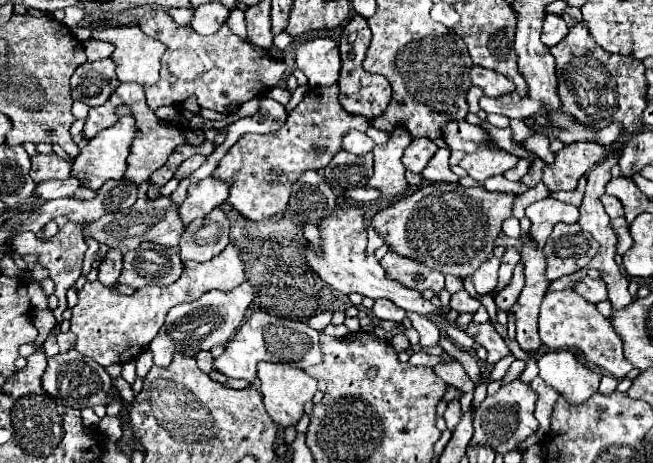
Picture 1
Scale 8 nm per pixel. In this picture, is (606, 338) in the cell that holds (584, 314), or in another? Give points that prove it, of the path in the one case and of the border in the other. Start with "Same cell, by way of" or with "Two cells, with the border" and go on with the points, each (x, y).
Same cell, by way of (599, 324)

